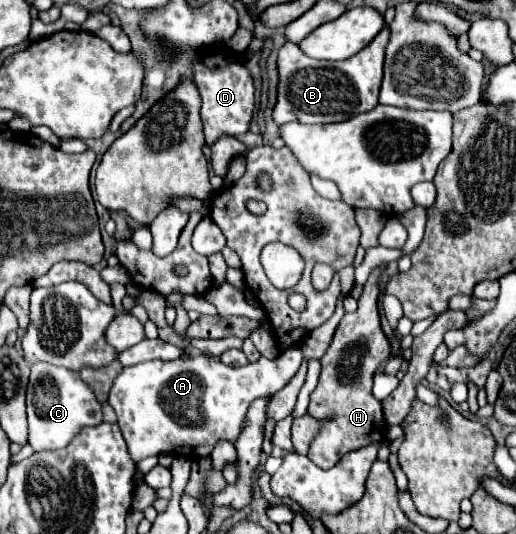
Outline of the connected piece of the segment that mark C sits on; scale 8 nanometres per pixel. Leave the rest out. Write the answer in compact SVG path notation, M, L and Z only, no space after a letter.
M35 362L31 366L27 386L27 420L29 420L29 446L33 450L63 448L83 426L101 424L101 404L89 384L85 384L77 370L67 370L49 362Z

